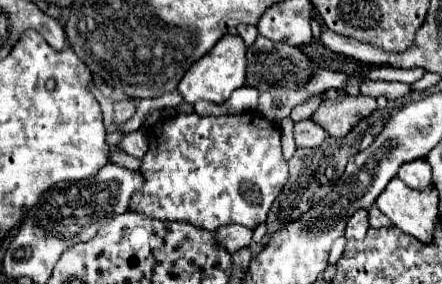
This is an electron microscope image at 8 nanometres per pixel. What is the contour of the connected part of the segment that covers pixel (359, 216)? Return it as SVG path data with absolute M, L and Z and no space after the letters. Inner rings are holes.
M358 210L350 220L348 220L348 226L346 226L346 238L364 238L366 236L366 230L368 230L368 210Z

